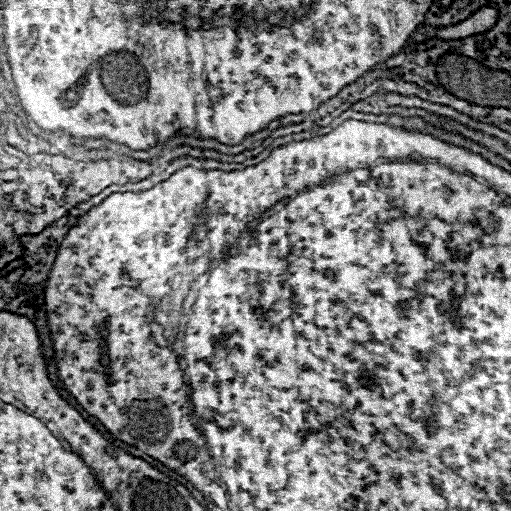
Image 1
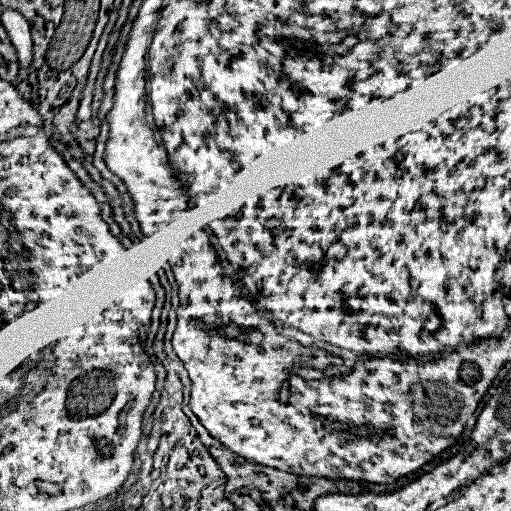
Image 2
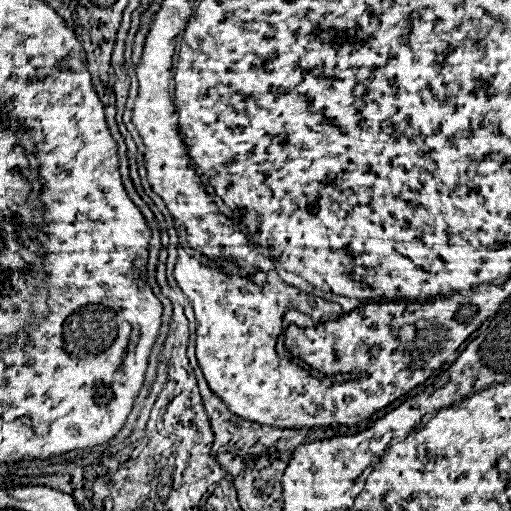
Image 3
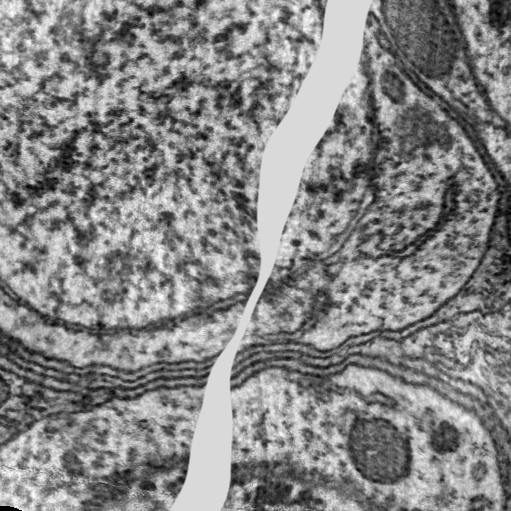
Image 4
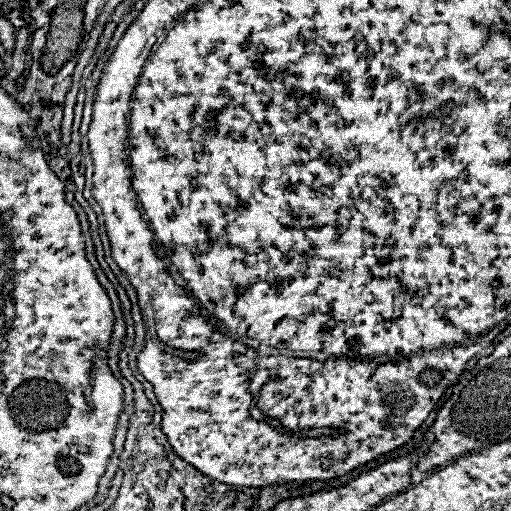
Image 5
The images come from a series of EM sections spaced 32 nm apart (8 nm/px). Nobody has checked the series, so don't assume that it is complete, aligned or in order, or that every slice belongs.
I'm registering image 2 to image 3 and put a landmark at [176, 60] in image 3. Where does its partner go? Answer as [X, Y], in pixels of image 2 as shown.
[146, 78]

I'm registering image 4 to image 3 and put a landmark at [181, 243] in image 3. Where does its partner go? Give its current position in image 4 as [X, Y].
[289, 342]

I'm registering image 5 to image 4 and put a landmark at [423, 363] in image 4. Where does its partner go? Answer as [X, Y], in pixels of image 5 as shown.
[129, 449]

